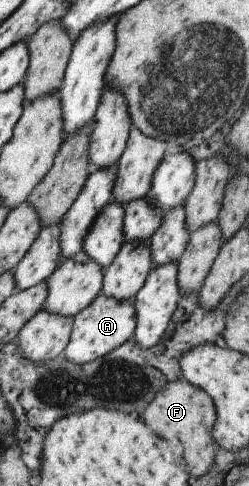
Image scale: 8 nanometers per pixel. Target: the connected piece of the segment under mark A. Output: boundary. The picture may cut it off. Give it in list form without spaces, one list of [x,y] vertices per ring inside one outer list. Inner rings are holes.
[[[101,291],[81,312],[73,317],[72,329],[68,343],[63,349],[65,359],[82,365],[96,359],[115,347],[131,339],[135,328],[136,317],[132,300],[117,300],[105,296]]]

